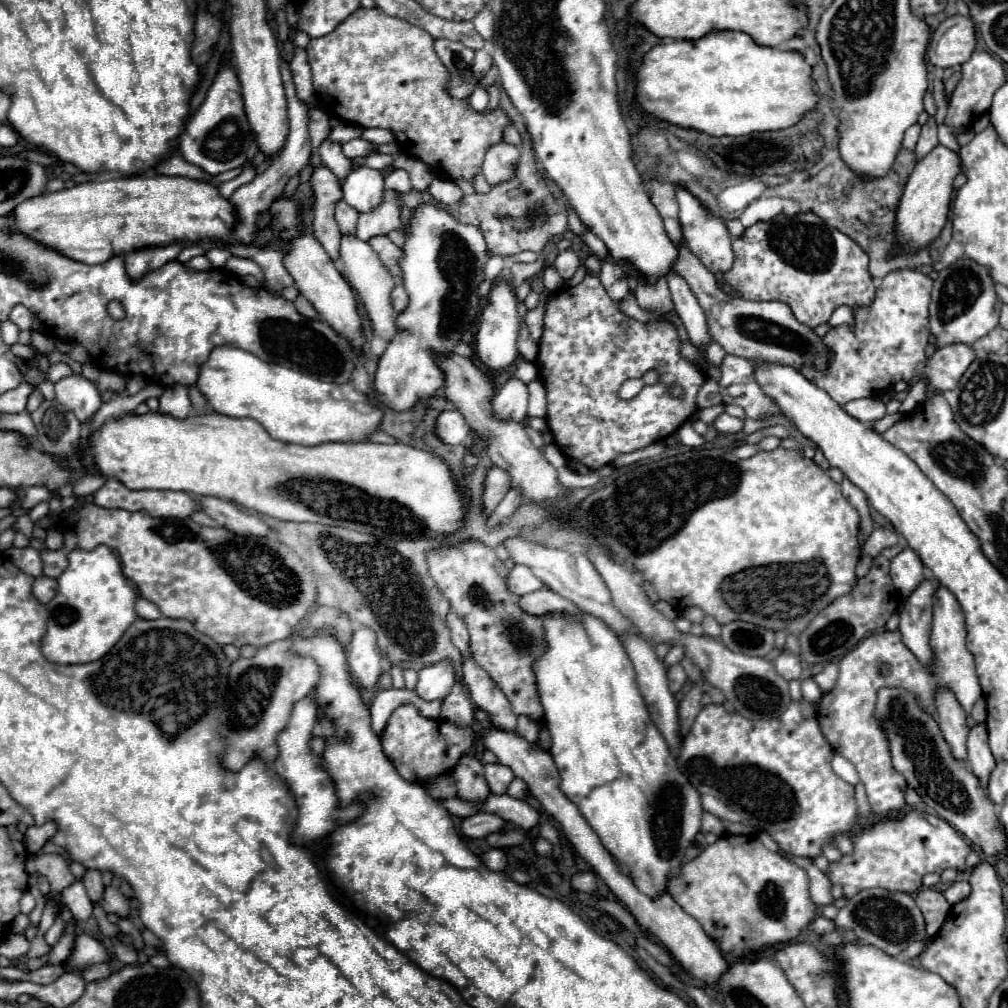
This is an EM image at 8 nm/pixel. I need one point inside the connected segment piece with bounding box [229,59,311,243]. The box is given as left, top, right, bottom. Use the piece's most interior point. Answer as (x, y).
(251, 199)

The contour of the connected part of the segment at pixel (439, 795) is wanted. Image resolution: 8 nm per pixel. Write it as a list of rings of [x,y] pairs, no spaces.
[[[441,775],[441,777],[437,777],[433,783],[427,783],[425,789],[427,789],[429,795],[435,797],[435,799],[451,799],[451,797],[455,797],[455,785],[453,785],[451,775]]]

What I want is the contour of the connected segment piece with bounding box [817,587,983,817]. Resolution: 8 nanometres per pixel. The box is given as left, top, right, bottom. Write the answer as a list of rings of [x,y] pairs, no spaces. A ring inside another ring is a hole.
[[[939,587],[935,595],[933,629],[929,639],[929,645],[935,653],[931,667],[921,665],[919,659],[903,645],[903,641],[899,641],[899,631],[881,631],[863,639],[855,649],[851,649],[841,659],[837,685],[831,691],[827,691],[817,705],[817,721],[821,725],[825,739],[829,741],[835,753],[843,755],[855,765],[859,779],[867,789],[867,799],[871,803],[871,809],[879,817],[897,815],[905,807],[907,781],[899,771],[893,769],[887,735],[883,731],[881,721],[875,717],[877,691],[883,687],[905,689],[915,697],[915,703],[923,711],[927,711],[931,717],[937,717],[935,691],[949,689],[957,697],[965,713],[971,713],[973,705],[983,693],[975,673],[975,661],[971,659],[971,653],[965,647],[965,635],[967,631],[965,631],[963,609],[959,607],[951,591],[947,591],[945,587]],[[879,663],[889,663],[891,673],[881,675],[877,669]]]

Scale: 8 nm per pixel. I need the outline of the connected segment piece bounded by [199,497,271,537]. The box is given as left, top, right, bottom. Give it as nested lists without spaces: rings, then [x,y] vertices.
[[[199,497],[203,503],[203,511],[215,519],[221,527],[235,535],[245,535],[245,537],[267,537],[271,533],[269,525],[261,521],[261,517],[245,513],[239,509],[235,503],[217,499],[217,497]]]

